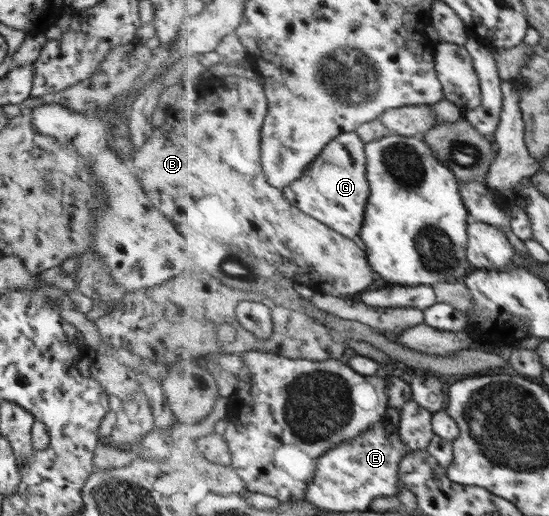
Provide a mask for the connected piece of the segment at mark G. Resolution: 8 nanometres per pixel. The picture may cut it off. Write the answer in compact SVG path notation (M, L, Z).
M356 131L342 133L306 169L306 173L284 189L284 194L295 207L307 215L331 226L335 231L362 242L362 229L371 197L367 173L366 142Z

